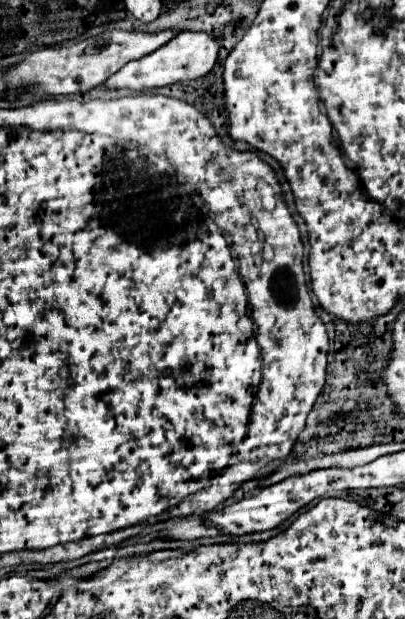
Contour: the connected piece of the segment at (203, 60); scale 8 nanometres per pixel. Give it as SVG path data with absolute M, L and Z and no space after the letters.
M181 32L175 38L171 38L167 44L151 52L149 56L143 56L139 60L127 62L121 70L117 70L113 76L109 76L101 88L107 90L145 90L145 88L161 88L169 86L175 82L185 82L185 80L195 80L211 72L215 60L217 60L217 42L213 36L205 32Z

